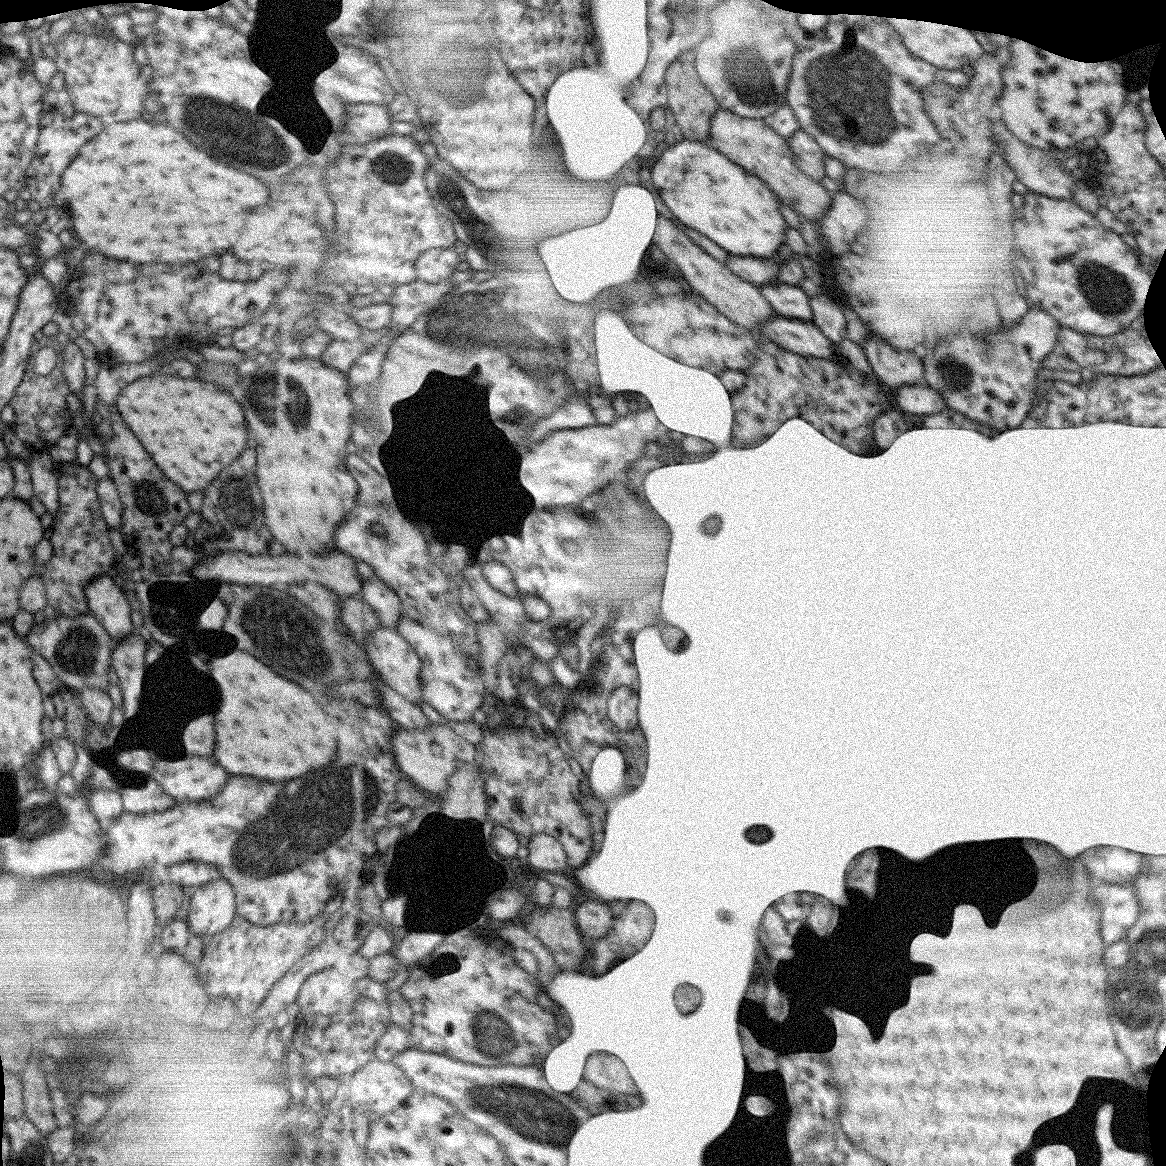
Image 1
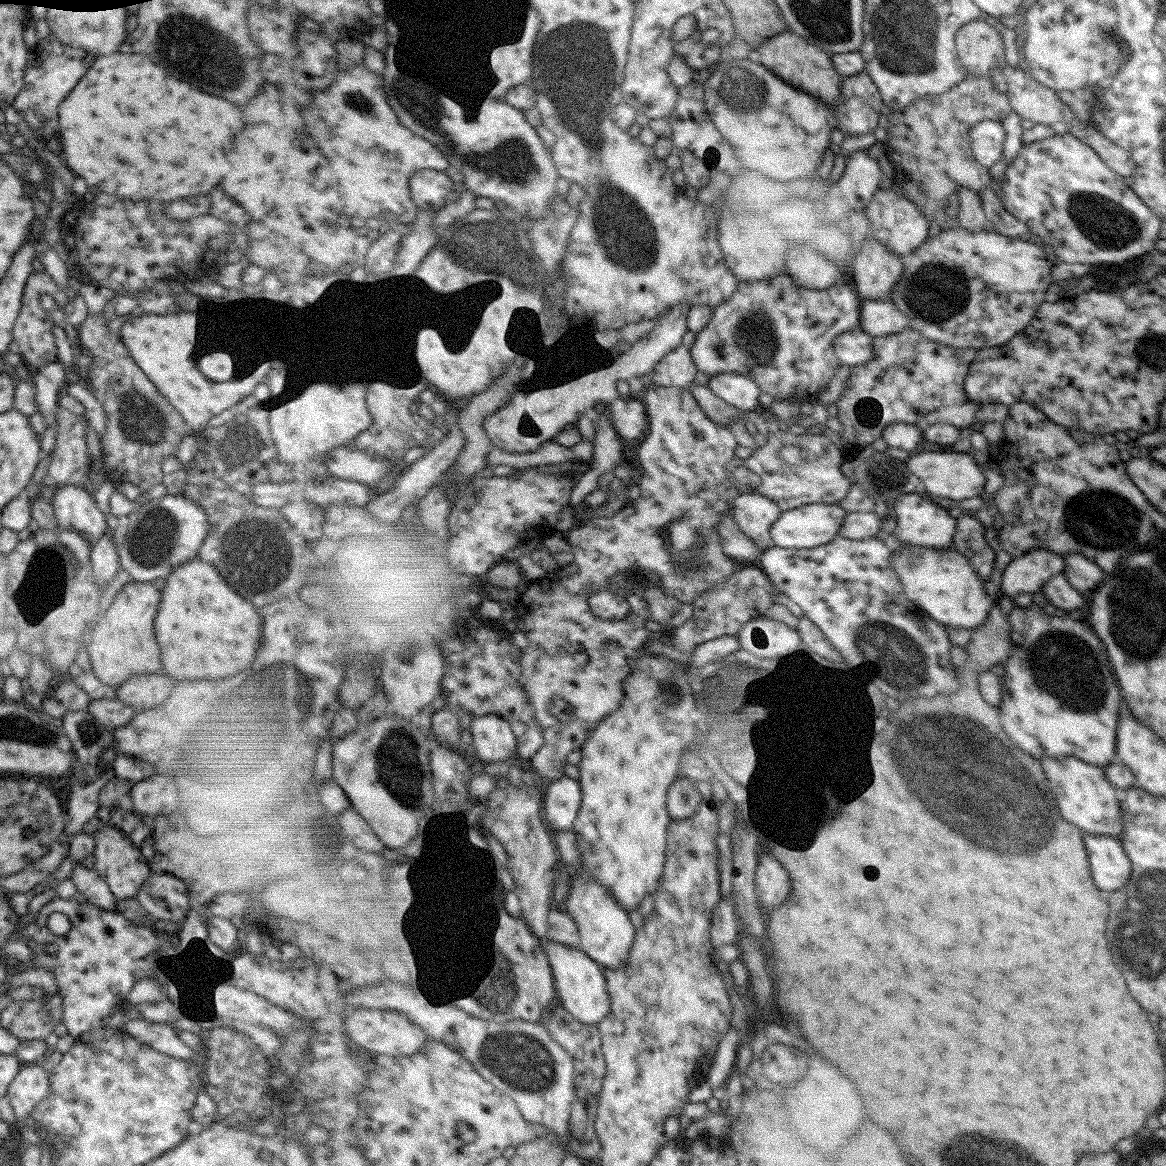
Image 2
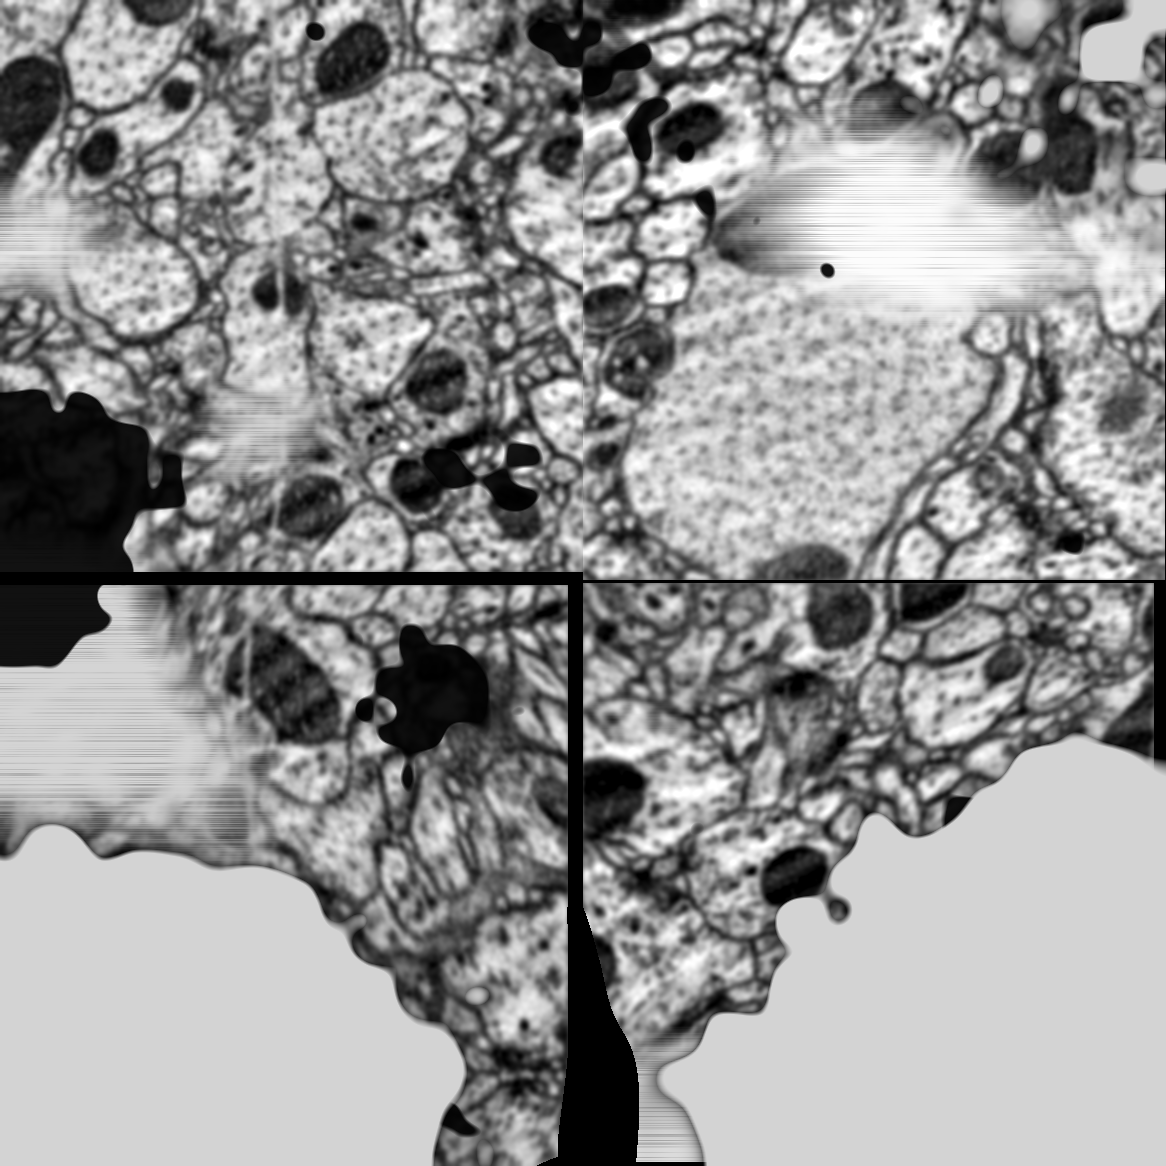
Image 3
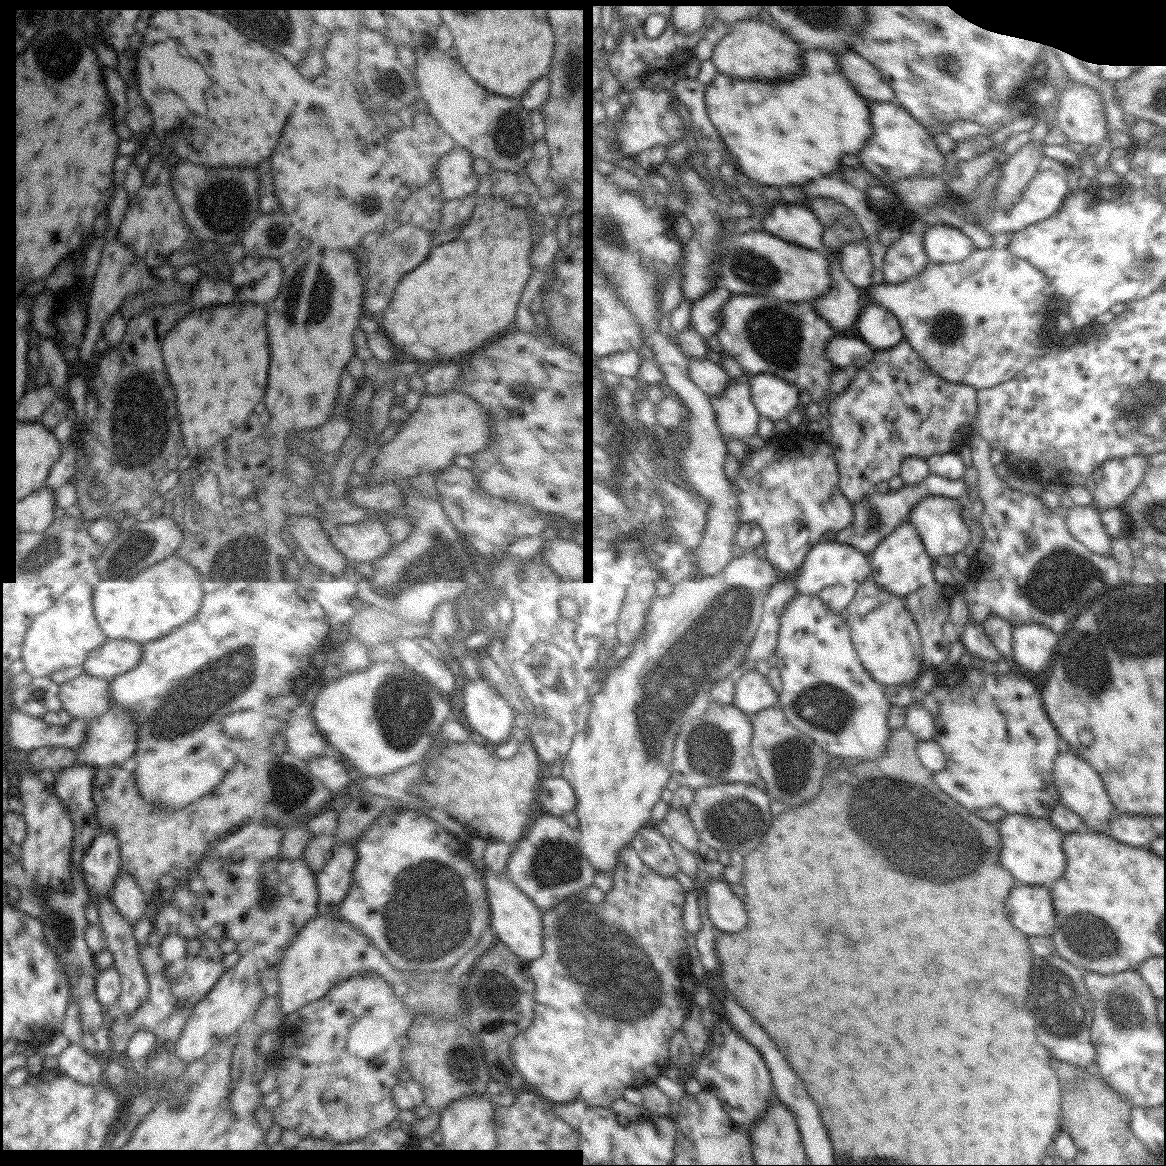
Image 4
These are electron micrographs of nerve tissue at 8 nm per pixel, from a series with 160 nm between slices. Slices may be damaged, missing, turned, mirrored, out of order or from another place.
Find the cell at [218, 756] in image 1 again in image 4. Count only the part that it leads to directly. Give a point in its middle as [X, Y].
[146, 595]

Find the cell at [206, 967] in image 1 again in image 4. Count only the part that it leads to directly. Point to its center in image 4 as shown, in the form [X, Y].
[150, 843]

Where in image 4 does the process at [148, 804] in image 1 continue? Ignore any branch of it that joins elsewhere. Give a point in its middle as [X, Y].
[84, 697]

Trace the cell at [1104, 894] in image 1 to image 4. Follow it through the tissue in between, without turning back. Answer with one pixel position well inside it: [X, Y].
[1029, 907]

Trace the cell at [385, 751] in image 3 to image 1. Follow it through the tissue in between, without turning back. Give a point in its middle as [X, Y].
[211, 909]

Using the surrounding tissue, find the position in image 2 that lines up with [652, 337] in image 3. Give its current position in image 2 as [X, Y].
[1129, 928]

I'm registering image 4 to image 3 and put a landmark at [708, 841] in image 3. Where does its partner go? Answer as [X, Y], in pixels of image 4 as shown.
[1045, 288]

